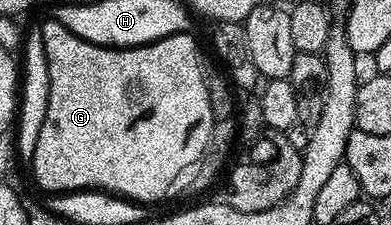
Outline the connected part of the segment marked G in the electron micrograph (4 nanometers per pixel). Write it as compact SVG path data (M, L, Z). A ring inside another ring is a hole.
M47 17L46 23L40 26L43 36L44 56L47 57L48 76L50 77L50 91L48 92L48 110L44 117L43 127L40 129L32 167L34 178L49 192L71 191L105 191L136 203L151 204L157 198L162 198L170 190L170 185L187 171L198 165L202 154L206 151L209 134L214 124L214 113L208 96L208 88L204 80L204 63L198 55L198 42L193 33L179 33L161 39L159 42L148 43L145 46L127 46L115 48L113 46L98 46L96 43L85 42L80 36L74 35L53 17Z

